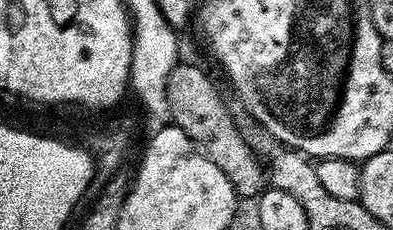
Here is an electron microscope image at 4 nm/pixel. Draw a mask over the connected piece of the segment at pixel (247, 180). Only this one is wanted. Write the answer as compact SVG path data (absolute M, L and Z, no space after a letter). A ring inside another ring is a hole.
M180 62L168 76L168 116L169 119L174 119L171 120L173 127L184 130L191 142L197 144L209 160L216 162L220 170L224 170L224 178L232 182L239 197L257 197L267 187L268 172L259 153L250 149L233 114L222 101L217 86L206 77L206 72L200 65Z

